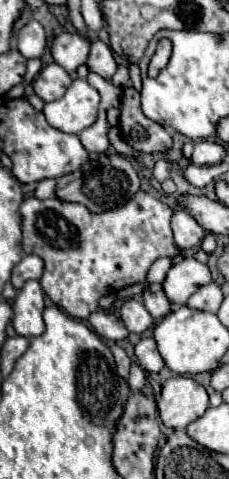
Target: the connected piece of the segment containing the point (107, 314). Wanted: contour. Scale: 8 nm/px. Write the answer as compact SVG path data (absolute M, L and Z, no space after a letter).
M97 309L95 313L91 313L89 317L89 323L91 327L105 339L111 339L111 341L123 341L127 339L129 331L125 329L123 321L111 313L111 311L105 311L105 309Z

